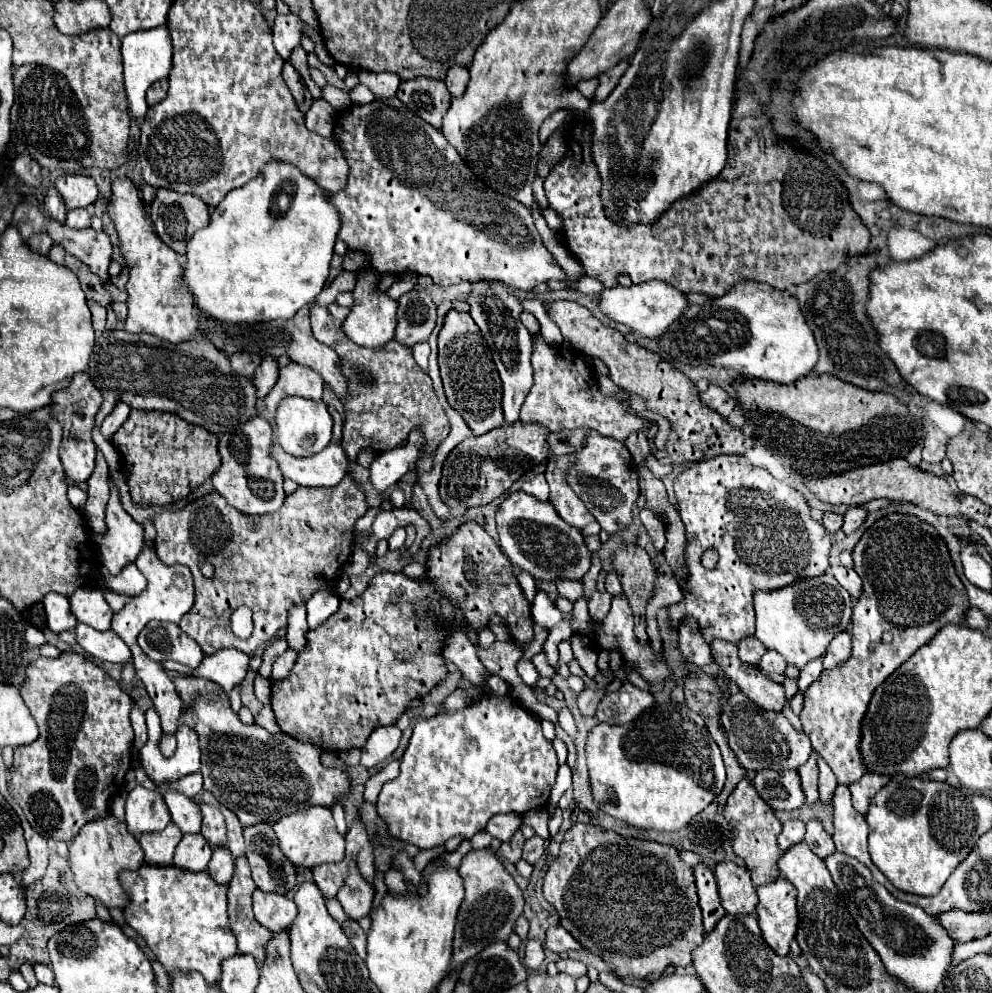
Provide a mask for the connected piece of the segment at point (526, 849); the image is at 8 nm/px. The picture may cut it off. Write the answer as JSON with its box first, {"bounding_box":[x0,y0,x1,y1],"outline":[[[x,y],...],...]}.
{"bounding_box":[522,835,545,864],"outline":[[[538,835],[525,841],[522,849],[522,859],[528,864],[536,864],[545,851],[545,841]]]}

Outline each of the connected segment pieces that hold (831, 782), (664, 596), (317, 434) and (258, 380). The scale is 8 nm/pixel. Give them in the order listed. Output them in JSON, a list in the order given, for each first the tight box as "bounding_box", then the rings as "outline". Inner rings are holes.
[{"bounding_box":[818,758,838,802],"outline":[[[824,758],[818,760],[818,766],[820,766],[820,800],[828,802],[828,800],[832,800],[838,782],[836,782],[832,768],[824,762]]]},{"bounding_box":[646,556,682,652],"outline":[[[664,556],[658,558],[658,562],[662,564],[662,568],[658,570],[658,584],[656,584],[656,594],[651,598],[646,607],[646,632],[651,637],[651,645],[656,652],[662,647],[662,640],[659,632],[659,626],[656,620],[656,614],[659,608],[670,606],[682,600],[682,588],[678,586],[678,582],[674,580],[674,574],[670,570],[670,566],[666,564]]]},{"bounding_box":[276,398,332,458],"outline":[[[286,398],[280,402],[276,412],[276,440],[290,456],[306,458],[322,452],[332,442],[332,416],[326,410],[322,400],[308,400],[308,398]]]},{"bounding_box":[252,356,280,398],"outline":[[[264,356],[262,364],[258,366],[258,370],[256,370],[254,378],[252,378],[254,386],[258,388],[258,398],[264,398],[272,390],[272,386],[278,380],[278,372],[280,372],[278,360],[274,356]]]}]

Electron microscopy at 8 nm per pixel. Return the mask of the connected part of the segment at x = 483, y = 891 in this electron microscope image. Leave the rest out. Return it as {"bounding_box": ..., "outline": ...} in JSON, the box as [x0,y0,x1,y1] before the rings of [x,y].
{"bounding_box":[452,850,524,970],"outline":[[[470,850],[464,856],[458,872],[464,880],[466,898],[458,912],[452,970],[462,966],[468,958],[474,958],[486,946],[490,946],[494,942],[506,942],[514,930],[516,918],[522,916],[522,906],[524,906],[522,890],[516,886],[512,874],[508,874],[506,868],[502,868],[502,864],[498,862],[498,858],[494,854],[490,854],[488,850]]]}

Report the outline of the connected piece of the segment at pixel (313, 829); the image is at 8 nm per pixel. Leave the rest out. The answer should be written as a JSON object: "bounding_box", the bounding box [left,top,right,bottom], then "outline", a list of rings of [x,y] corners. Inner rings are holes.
{"bounding_box":[274,806,344,868],"outline":[[[308,806],[306,810],[282,816],[278,822],[274,822],[274,832],[278,836],[280,850],[294,866],[312,868],[324,862],[338,862],[344,858],[344,838],[336,832],[332,812],[326,806]]]}

